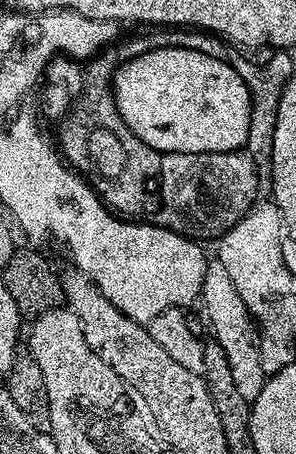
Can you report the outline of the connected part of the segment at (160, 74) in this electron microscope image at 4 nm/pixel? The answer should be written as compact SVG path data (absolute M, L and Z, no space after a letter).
M148 51L134 59L126 59L113 74L113 86L111 88L115 97L115 105L123 117L123 121L139 137L139 141L155 147L173 147L173 151L221 151L221 147L229 147L232 151L241 151L248 141L248 126L251 125L252 102L247 101L245 87L241 87L241 79L229 71L229 67L222 63L213 63L206 55L193 55L193 51Z

